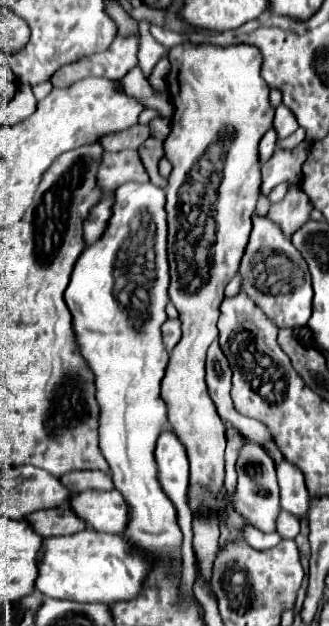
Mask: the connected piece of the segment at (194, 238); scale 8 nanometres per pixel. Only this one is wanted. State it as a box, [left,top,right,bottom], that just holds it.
[162,43,274,521]

